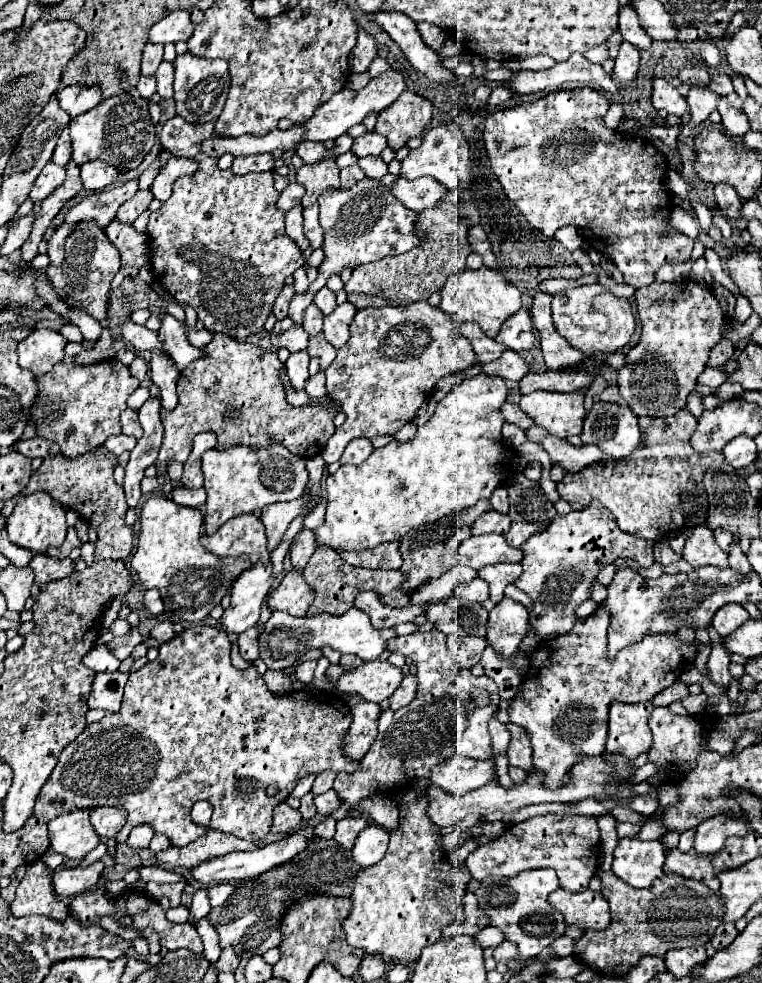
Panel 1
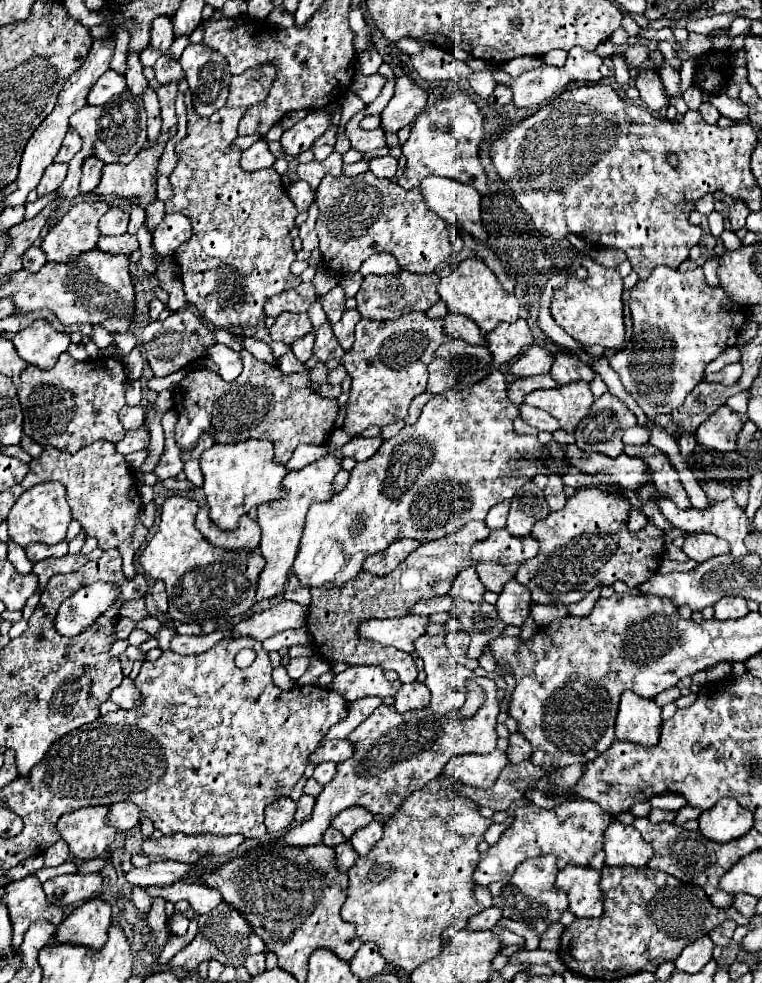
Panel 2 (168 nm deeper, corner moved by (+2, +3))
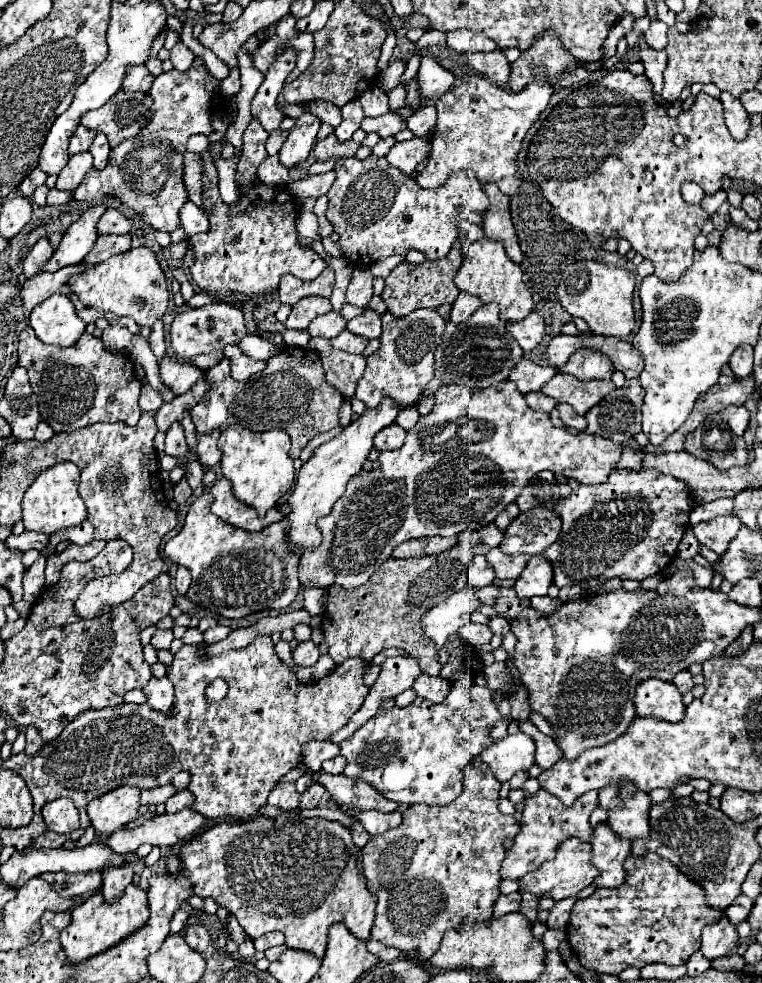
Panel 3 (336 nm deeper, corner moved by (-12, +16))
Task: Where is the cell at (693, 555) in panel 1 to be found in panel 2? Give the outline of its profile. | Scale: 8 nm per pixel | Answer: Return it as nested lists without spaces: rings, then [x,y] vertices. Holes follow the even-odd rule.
[[[692,533],[684,539],[684,553],[696,563],[704,563],[716,555],[728,553],[728,543],[724,539],[712,537],[710,533]]]

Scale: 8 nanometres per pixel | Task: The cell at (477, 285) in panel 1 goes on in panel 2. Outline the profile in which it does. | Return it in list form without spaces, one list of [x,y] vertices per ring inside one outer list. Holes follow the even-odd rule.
[[[464,259],[460,265],[452,269],[450,275],[442,277],[438,283],[438,295],[446,303],[450,313],[468,315],[484,333],[492,331],[498,323],[514,323],[518,319],[518,299],[508,293],[490,271],[490,267],[482,259]]]

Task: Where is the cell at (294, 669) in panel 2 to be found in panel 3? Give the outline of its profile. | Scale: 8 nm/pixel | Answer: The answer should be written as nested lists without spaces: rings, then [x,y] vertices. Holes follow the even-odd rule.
[[[306,640],[306,642],[300,642],[298,648],[292,652],[292,658],[298,666],[314,666],[320,658],[320,650],[316,648],[316,644],[312,640]]]

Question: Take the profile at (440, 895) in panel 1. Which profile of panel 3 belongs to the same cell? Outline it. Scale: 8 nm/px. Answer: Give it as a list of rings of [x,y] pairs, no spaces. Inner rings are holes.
[[[474,758],[464,770],[462,794],[446,806],[408,806],[398,828],[372,836],[362,848],[362,868],[368,890],[376,896],[376,920],[372,926],[374,940],[386,946],[394,946],[402,952],[418,950],[424,958],[432,958],[440,946],[446,930],[456,928],[462,922],[490,920],[494,900],[500,896],[500,864],[504,860],[504,838],[514,838],[520,830],[512,816],[504,816],[498,810],[500,782],[494,778],[488,766]]]

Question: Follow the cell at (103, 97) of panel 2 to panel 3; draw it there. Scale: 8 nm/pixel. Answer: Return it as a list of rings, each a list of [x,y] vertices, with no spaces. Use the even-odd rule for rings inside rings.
[[[142,64],[142,66],[130,66],[126,68],[126,76],[122,78],[122,90],[124,92],[148,92],[150,86],[152,86],[154,78],[150,76],[148,68]]]

